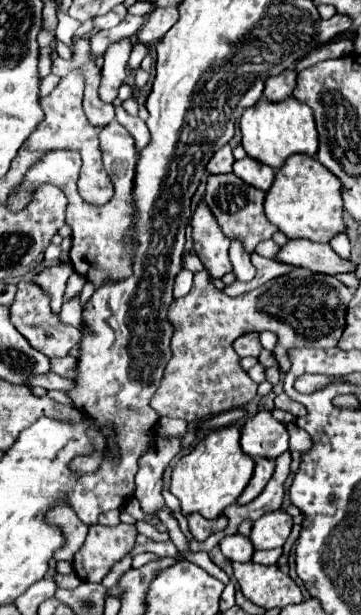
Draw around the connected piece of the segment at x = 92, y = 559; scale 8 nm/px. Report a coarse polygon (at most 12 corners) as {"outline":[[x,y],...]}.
{"outline":[[133,524],[91,526],[73,558],[83,582],[103,576],[131,552]]}

